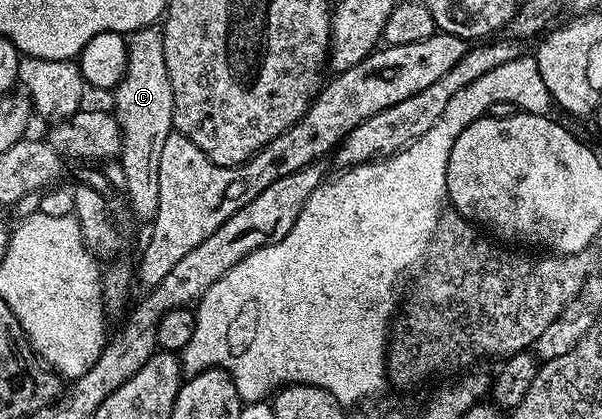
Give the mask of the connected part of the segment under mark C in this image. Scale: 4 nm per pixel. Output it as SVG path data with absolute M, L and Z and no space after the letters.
M161 28L138 29L129 34L126 70L112 97L112 112L122 128L120 162L127 180L124 197L130 200L135 219L150 223L160 207L160 150L164 147L164 139L168 139L174 129L172 79L168 75L168 63L164 63Z

